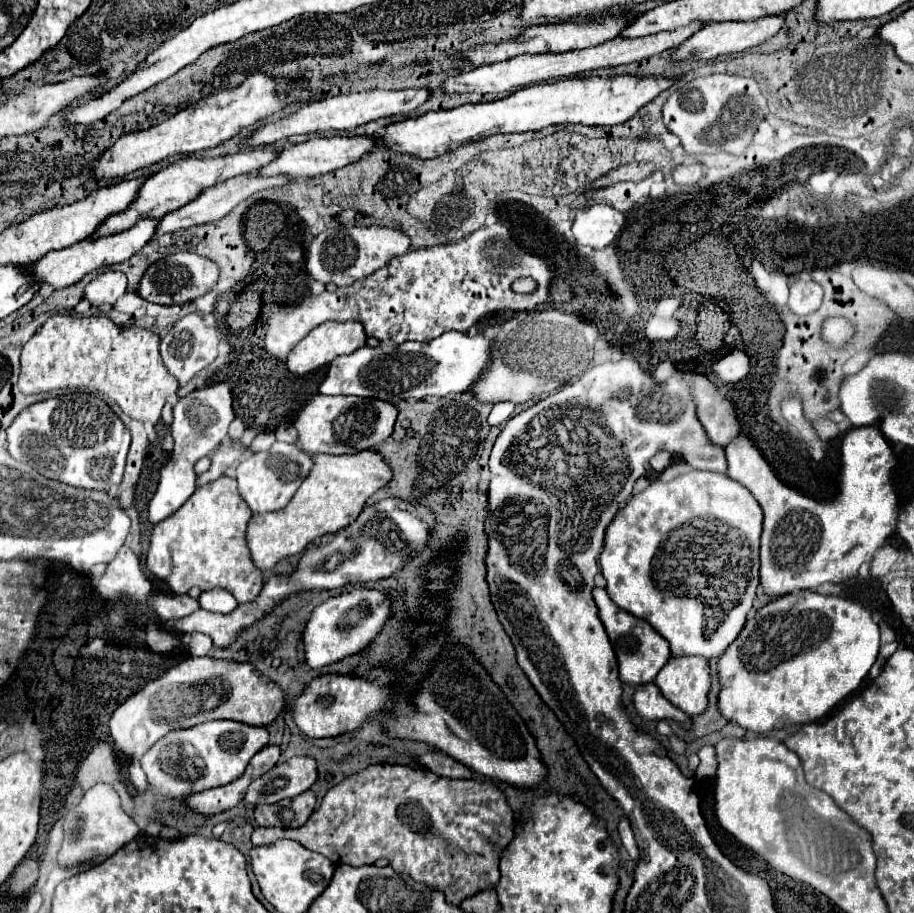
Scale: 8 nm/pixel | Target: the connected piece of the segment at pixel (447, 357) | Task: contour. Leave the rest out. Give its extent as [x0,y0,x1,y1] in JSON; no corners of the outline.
[319,331,491,403]

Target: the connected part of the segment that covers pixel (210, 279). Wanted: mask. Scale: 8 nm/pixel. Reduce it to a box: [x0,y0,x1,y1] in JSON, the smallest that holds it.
[137,253,219,305]

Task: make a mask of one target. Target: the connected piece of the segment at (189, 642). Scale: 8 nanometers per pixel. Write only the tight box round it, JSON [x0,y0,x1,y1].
[181,633,211,655]

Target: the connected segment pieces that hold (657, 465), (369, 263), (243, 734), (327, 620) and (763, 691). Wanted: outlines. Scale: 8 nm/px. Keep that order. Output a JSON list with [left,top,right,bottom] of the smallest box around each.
[[649,451,671,471],[307,225,411,285],[139,721,269,805],[301,589,389,669],[719,591,879,733]]

